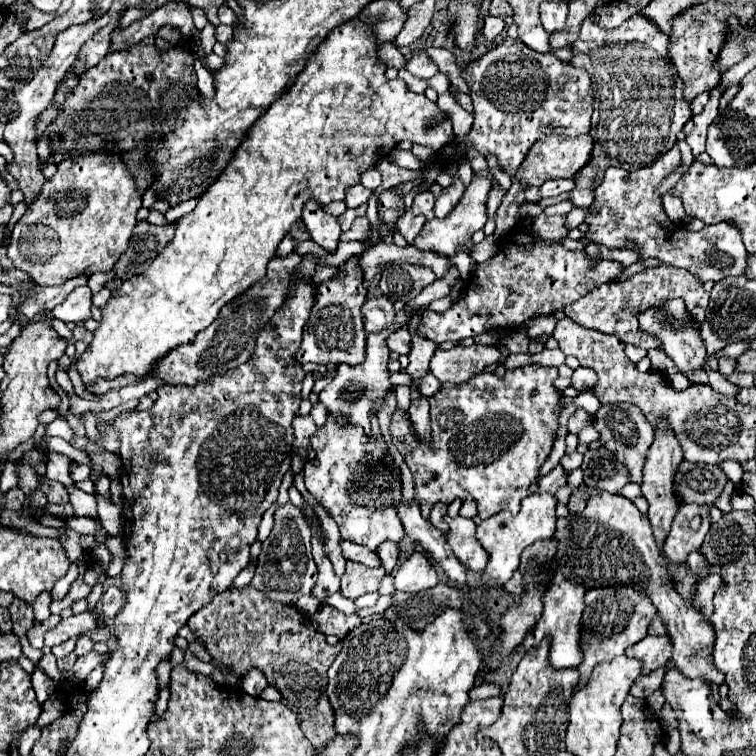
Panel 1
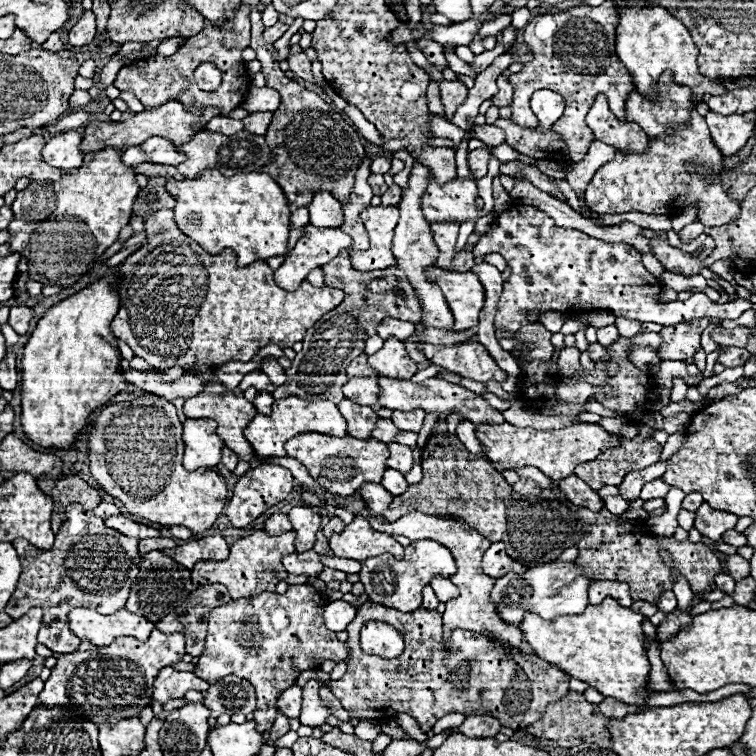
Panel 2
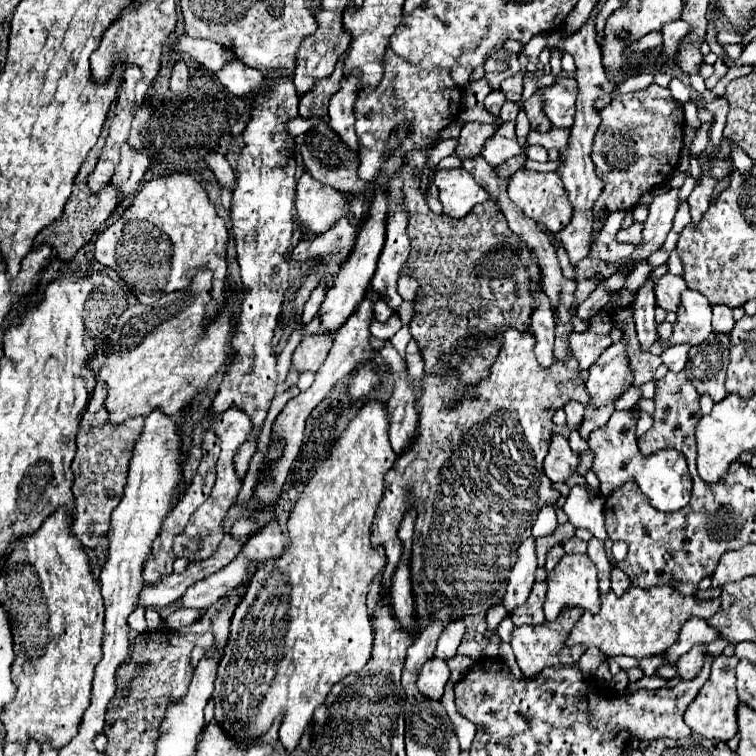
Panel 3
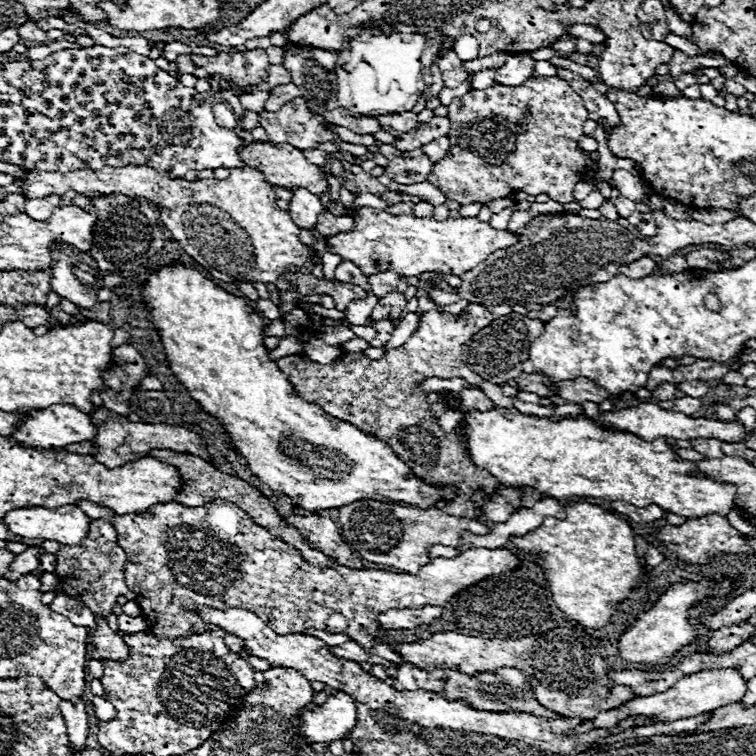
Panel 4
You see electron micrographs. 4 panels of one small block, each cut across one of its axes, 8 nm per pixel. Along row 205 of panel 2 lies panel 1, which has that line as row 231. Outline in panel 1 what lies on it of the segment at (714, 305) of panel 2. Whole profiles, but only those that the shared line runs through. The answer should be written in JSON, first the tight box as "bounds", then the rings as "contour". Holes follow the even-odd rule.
{"bounds":[422,230,622,344],"contour":[[[516,230],[510,244],[502,244],[500,248],[492,260],[478,264],[472,276],[476,284],[450,310],[442,314],[432,310],[422,312],[422,336],[442,344],[446,340],[464,340],[482,334],[488,328],[520,328],[524,320],[562,310],[594,286],[616,280],[622,272],[622,266],[616,262],[592,260],[586,252],[564,250],[560,244],[534,238],[522,230]]]}

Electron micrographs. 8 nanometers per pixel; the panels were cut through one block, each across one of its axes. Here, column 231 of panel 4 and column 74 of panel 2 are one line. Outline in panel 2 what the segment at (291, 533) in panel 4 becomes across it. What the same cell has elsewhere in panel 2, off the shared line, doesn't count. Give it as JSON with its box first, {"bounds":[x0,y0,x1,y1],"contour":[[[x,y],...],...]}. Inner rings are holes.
{"bounds":[38,476,102,534],"contour":[[[66,476],[66,478],[60,478],[60,480],[40,478],[38,486],[48,496],[52,496],[52,500],[54,500],[54,512],[52,512],[52,530],[54,530],[54,534],[58,532],[58,528],[64,520],[64,510],[66,510],[68,504],[80,502],[84,510],[92,510],[102,502],[98,490],[92,488],[88,482],[84,482],[78,476]]]}

